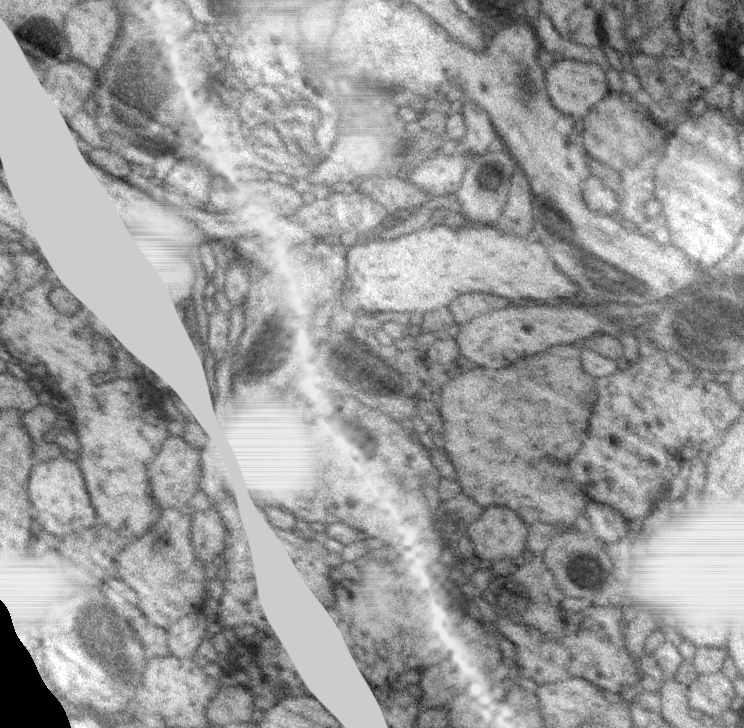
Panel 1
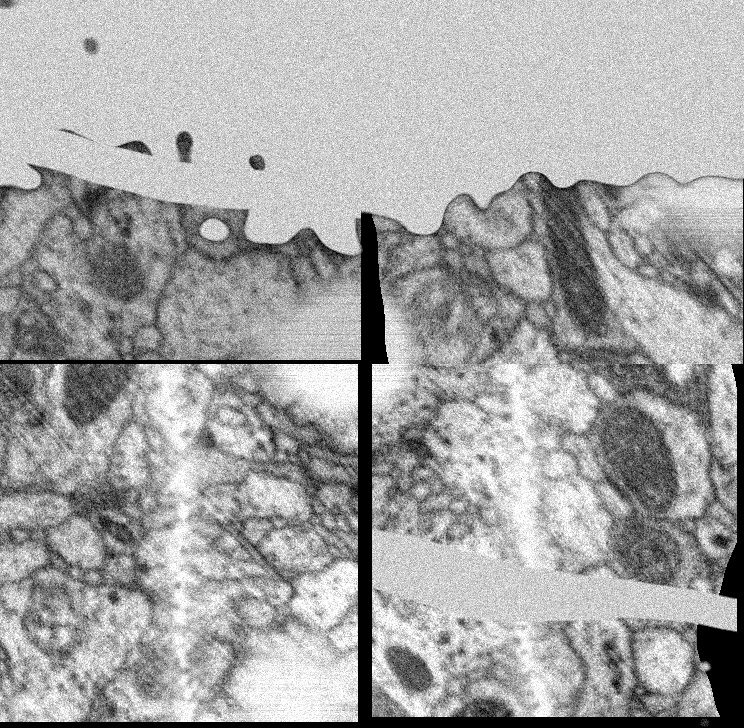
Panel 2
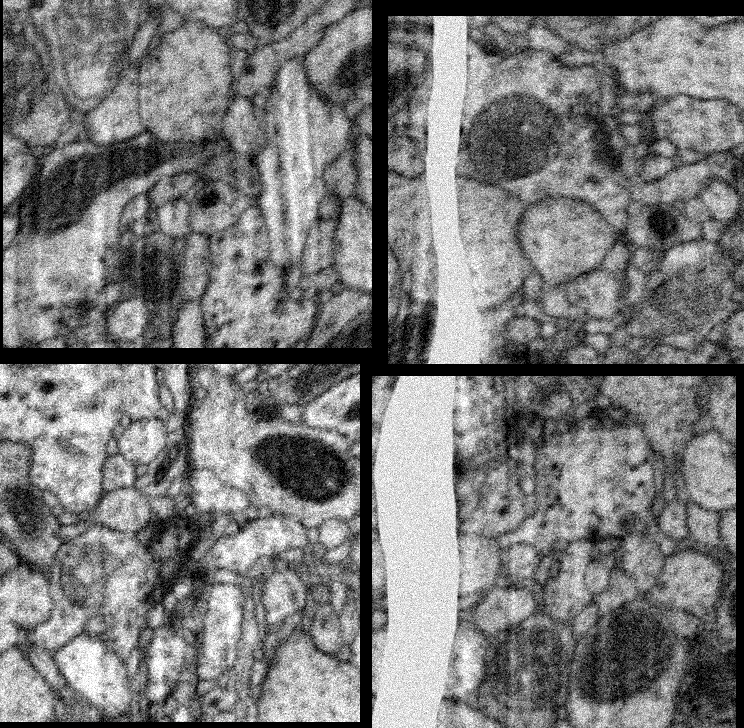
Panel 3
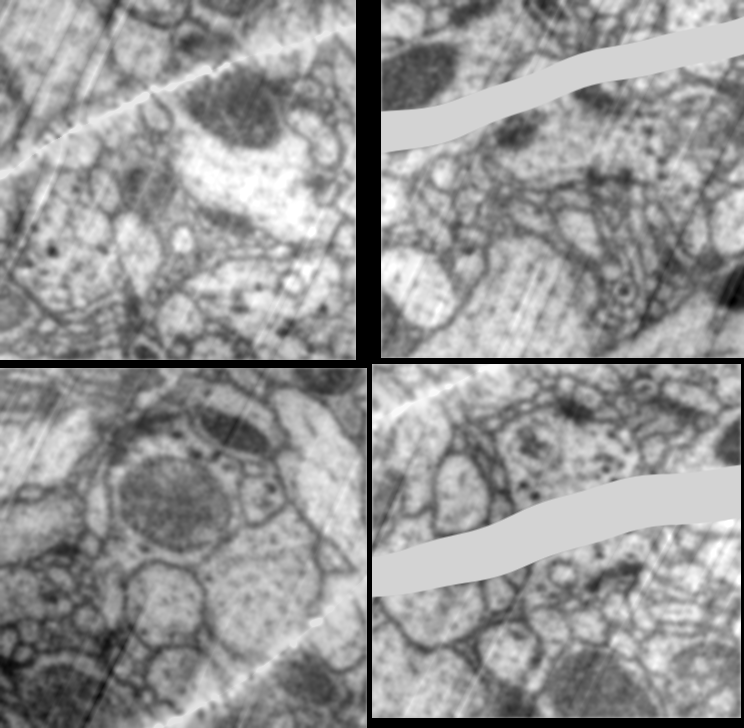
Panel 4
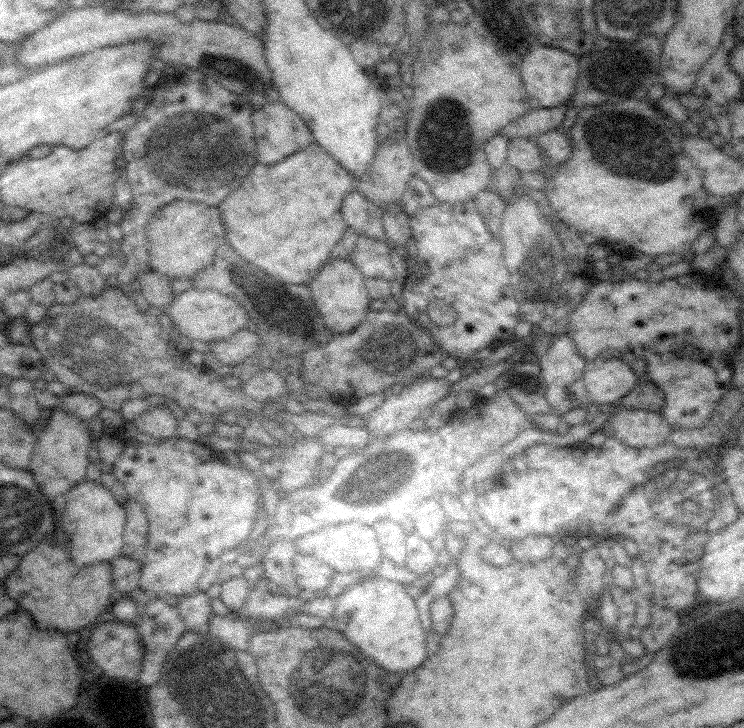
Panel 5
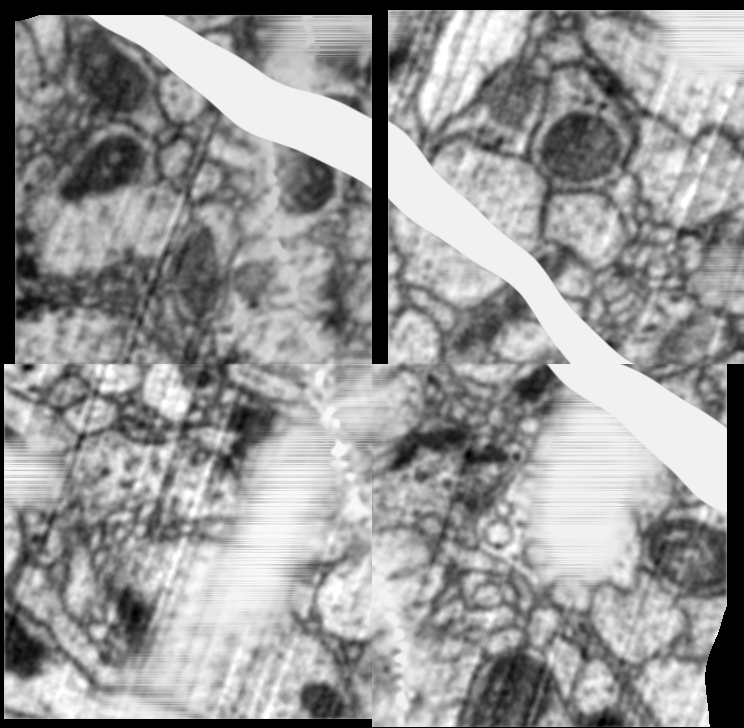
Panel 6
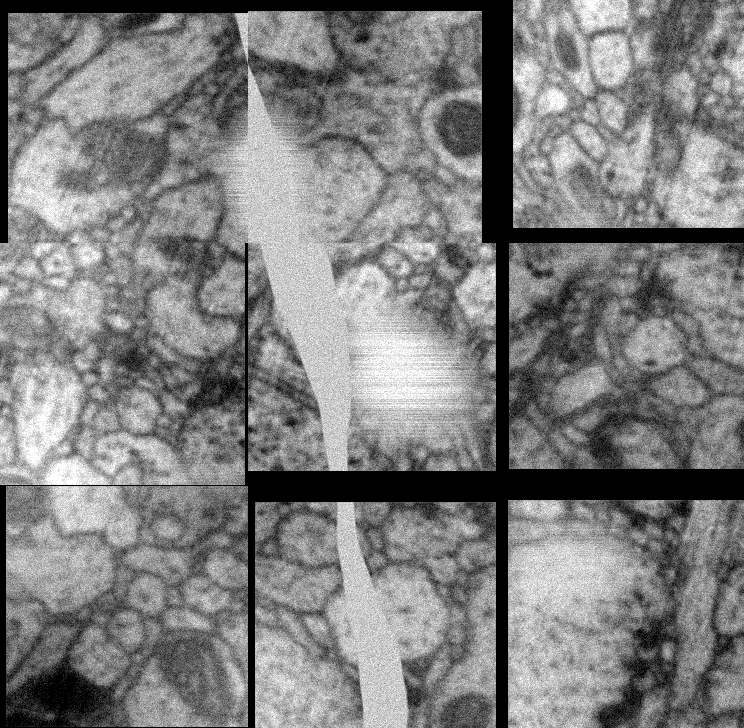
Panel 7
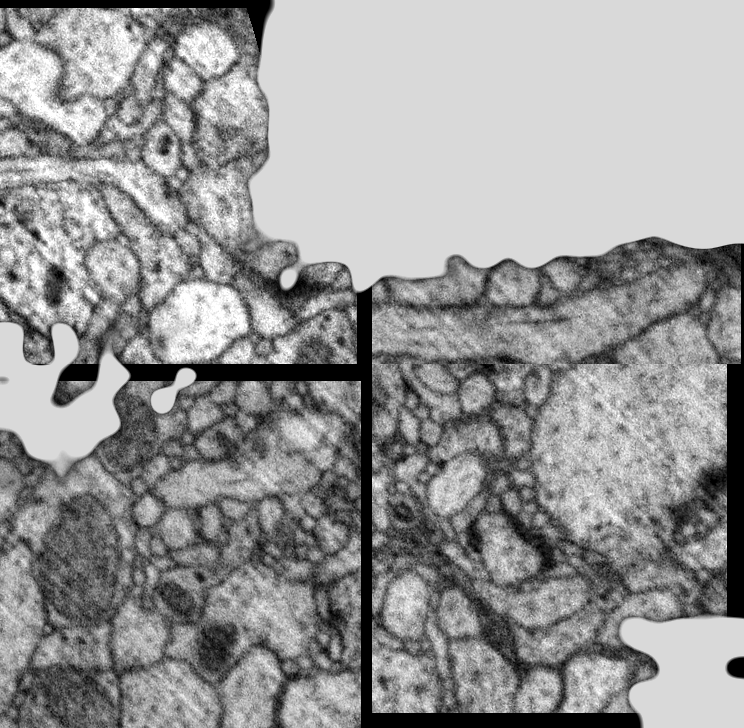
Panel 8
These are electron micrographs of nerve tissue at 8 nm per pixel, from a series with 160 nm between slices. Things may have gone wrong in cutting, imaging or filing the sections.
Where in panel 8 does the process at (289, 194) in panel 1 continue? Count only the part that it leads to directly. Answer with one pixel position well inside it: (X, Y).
(407, 602)

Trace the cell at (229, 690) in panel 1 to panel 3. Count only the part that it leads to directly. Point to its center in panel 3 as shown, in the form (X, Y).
(672, 521)

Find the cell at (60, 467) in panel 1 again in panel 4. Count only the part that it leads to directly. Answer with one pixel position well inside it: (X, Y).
(415, 282)

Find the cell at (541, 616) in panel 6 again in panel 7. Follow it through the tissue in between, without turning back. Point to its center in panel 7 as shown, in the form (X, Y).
(146, 592)

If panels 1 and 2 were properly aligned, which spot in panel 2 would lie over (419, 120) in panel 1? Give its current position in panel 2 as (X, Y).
(683, 264)

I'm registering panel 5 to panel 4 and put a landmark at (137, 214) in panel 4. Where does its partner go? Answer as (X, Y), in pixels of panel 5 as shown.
(525, 249)

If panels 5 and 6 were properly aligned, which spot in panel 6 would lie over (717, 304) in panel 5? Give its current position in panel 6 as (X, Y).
(19, 331)

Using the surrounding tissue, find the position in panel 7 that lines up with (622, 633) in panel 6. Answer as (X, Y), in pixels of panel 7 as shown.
(66, 593)

